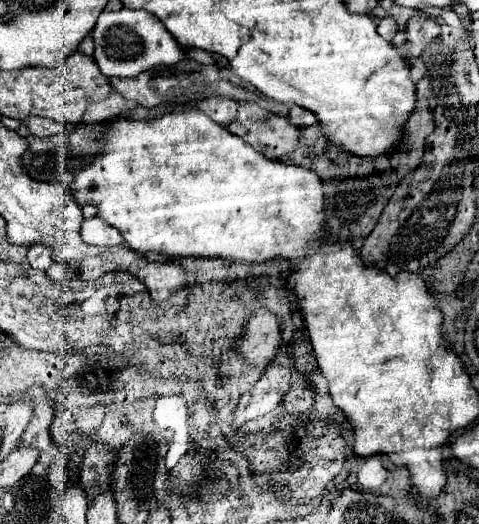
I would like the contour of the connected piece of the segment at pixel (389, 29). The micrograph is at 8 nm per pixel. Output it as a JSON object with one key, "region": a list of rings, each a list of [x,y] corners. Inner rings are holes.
{"region":[[[382,18],[380,20],[378,34],[384,36],[384,40],[392,40],[396,36],[396,32],[398,32],[398,26],[396,26],[396,22],[392,18]]]}

